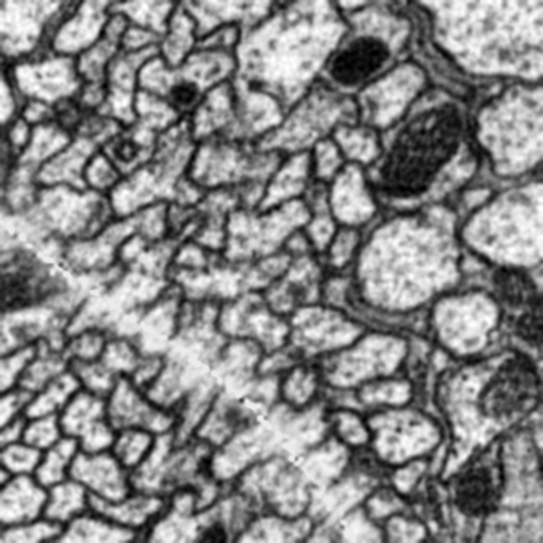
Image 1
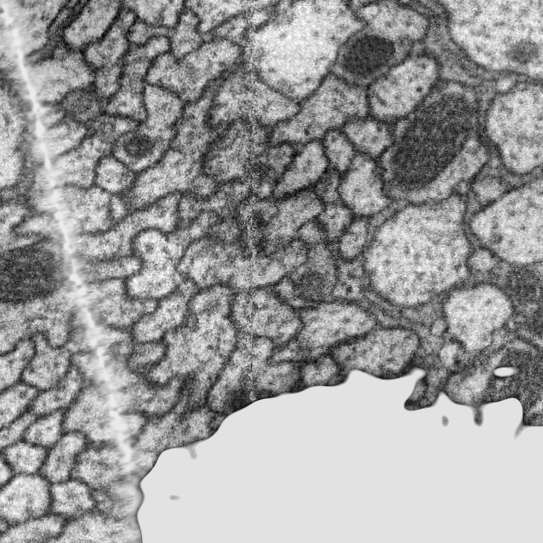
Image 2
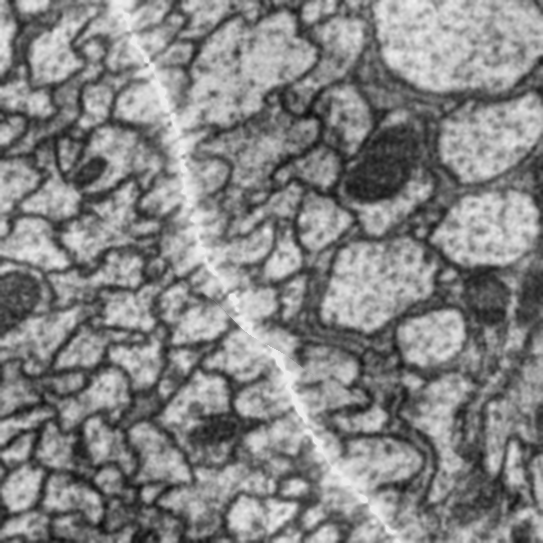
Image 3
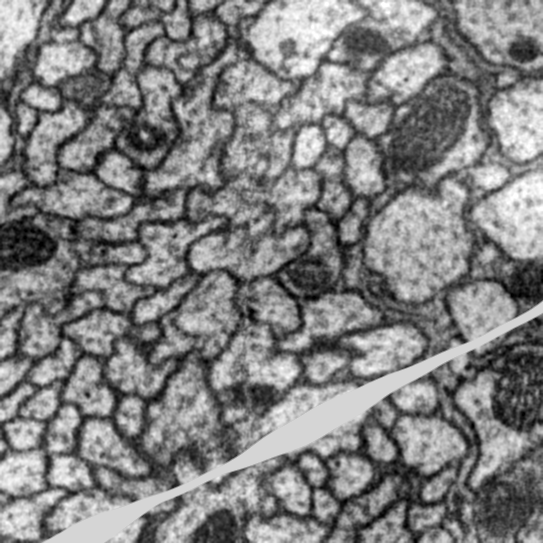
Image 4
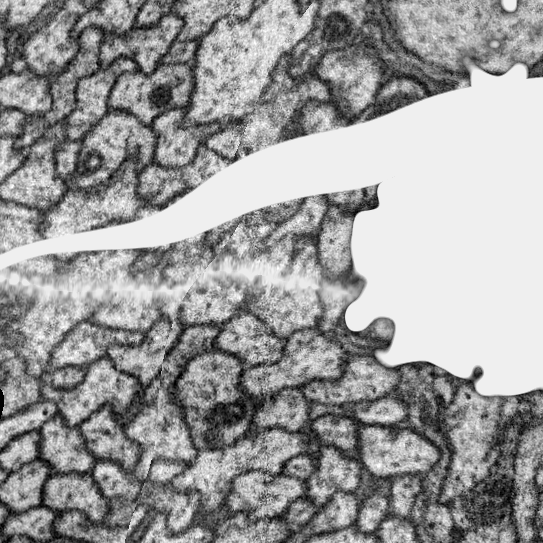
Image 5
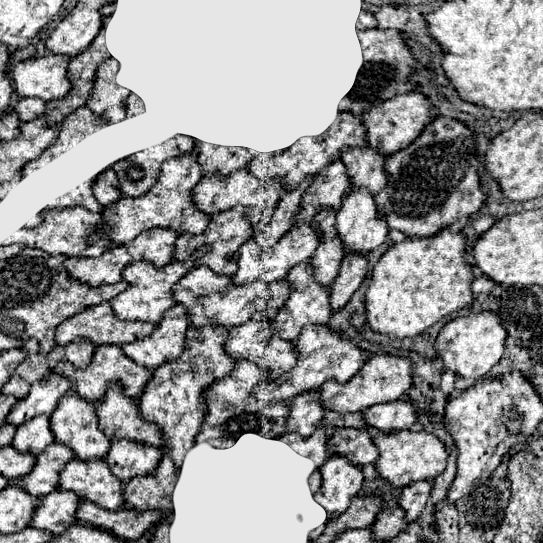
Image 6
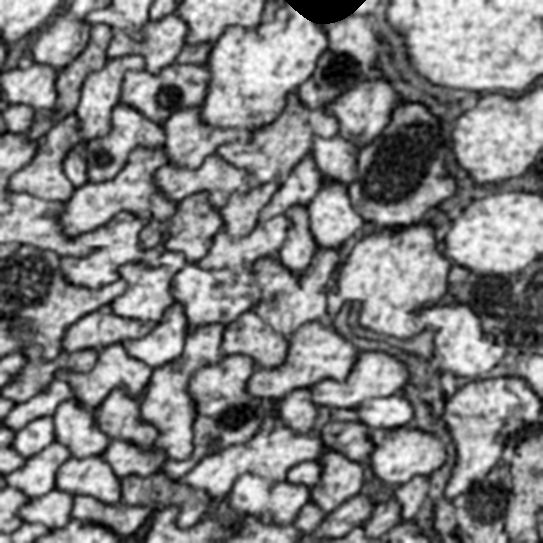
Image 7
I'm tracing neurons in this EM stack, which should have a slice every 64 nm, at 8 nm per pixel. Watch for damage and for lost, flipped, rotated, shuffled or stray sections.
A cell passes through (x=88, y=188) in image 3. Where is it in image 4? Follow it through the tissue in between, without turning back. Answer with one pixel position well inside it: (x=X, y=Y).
(x=147, y=139)

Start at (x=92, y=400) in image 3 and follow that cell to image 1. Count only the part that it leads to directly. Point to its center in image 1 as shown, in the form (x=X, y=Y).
(x=100, y=376)

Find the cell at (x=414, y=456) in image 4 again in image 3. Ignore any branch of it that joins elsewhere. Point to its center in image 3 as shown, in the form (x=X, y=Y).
(x=372, y=462)

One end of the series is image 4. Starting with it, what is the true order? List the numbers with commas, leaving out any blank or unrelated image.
4, 2, 1, 6, 7, 5, 3

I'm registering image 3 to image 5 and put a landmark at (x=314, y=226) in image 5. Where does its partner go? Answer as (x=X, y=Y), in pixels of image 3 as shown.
(x=299, y=200)

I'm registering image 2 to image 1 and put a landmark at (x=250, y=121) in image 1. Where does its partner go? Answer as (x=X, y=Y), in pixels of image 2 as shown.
(x=254, y=120)

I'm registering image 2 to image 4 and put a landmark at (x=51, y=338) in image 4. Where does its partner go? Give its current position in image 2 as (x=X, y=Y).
(x=64, y=364)

